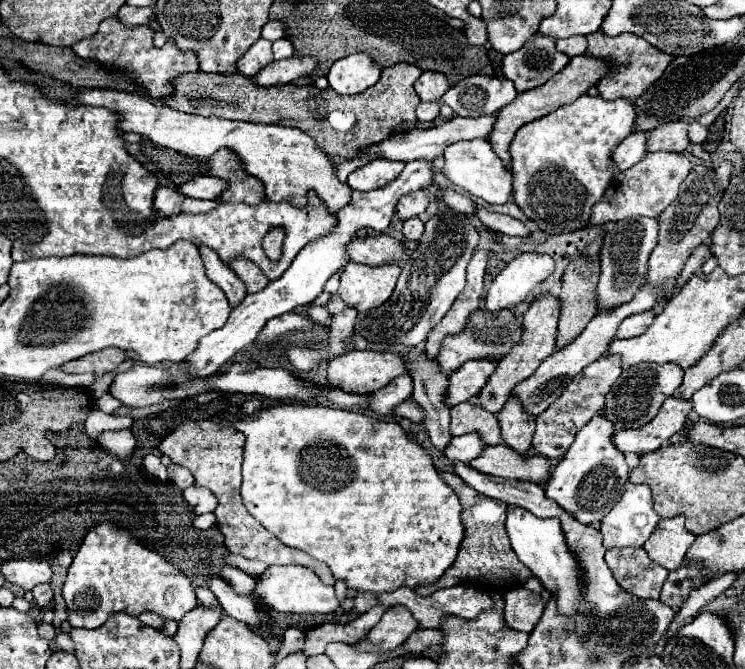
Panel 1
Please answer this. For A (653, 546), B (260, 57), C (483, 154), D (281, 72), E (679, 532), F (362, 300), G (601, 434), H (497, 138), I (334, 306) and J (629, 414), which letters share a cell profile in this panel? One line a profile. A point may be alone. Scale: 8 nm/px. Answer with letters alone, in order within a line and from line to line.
A E
B
C
D
F
G
H
I
J

